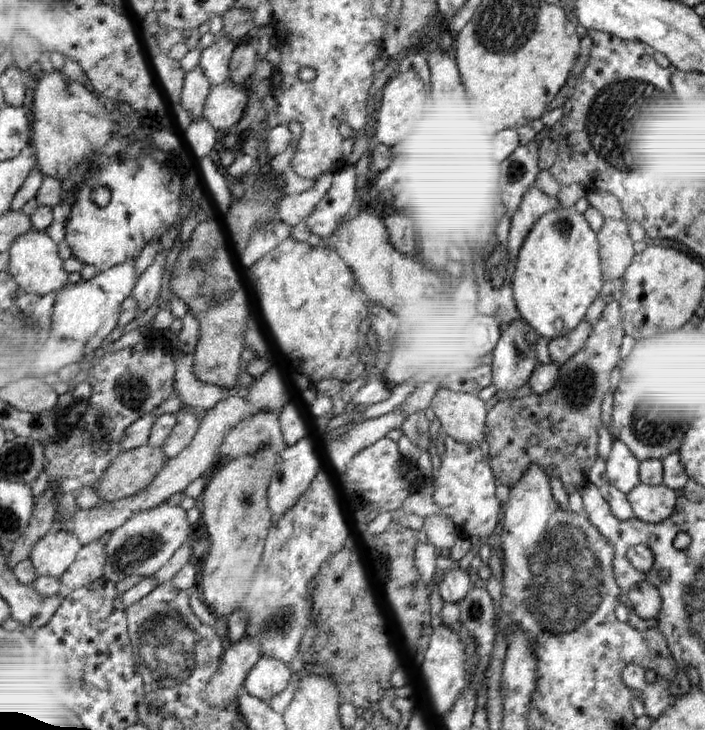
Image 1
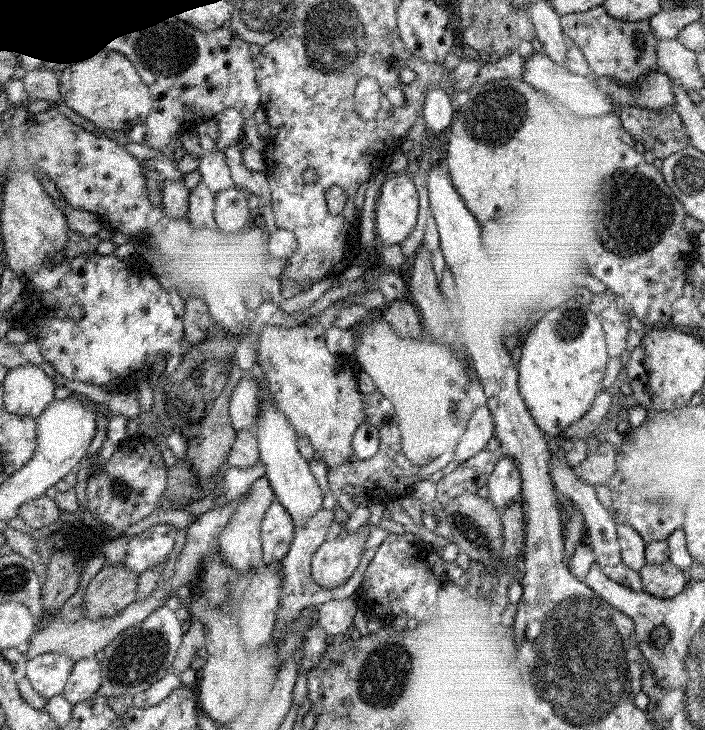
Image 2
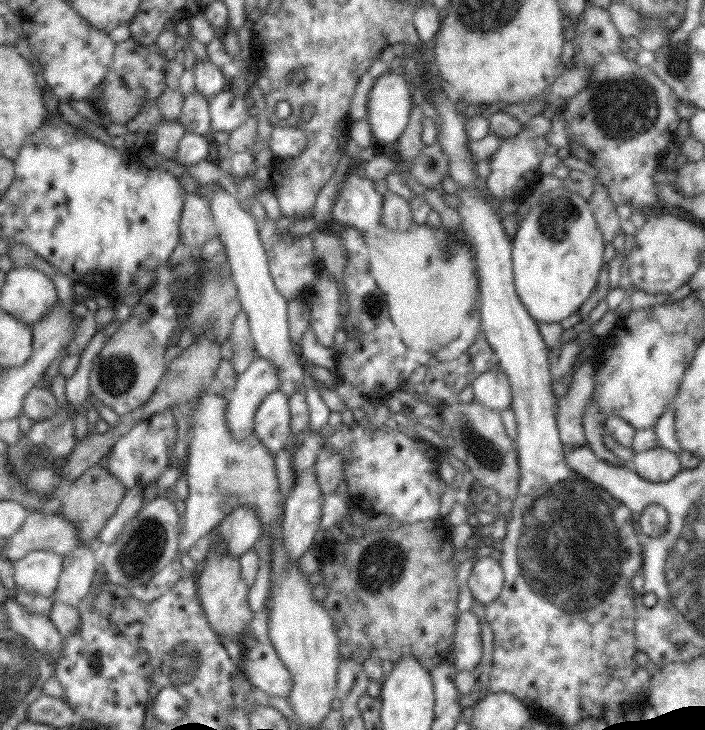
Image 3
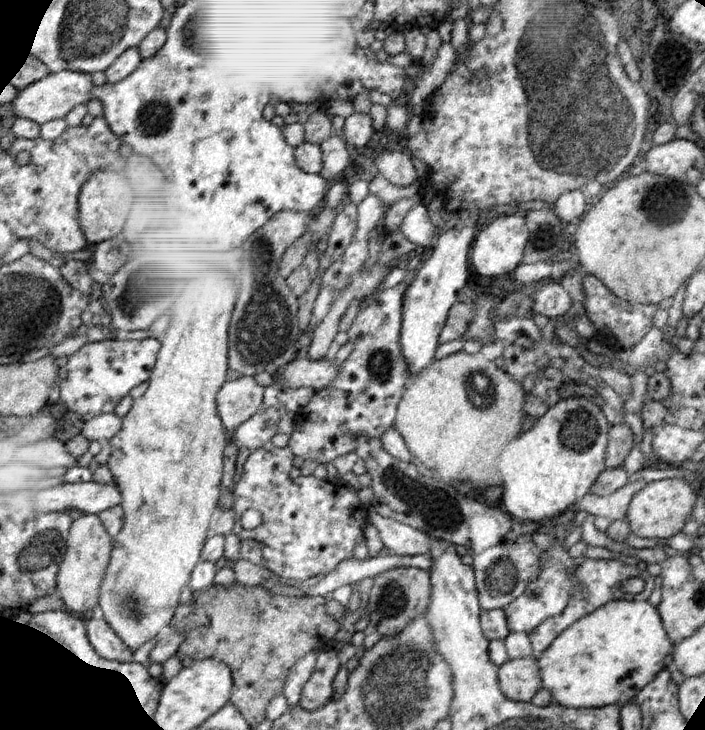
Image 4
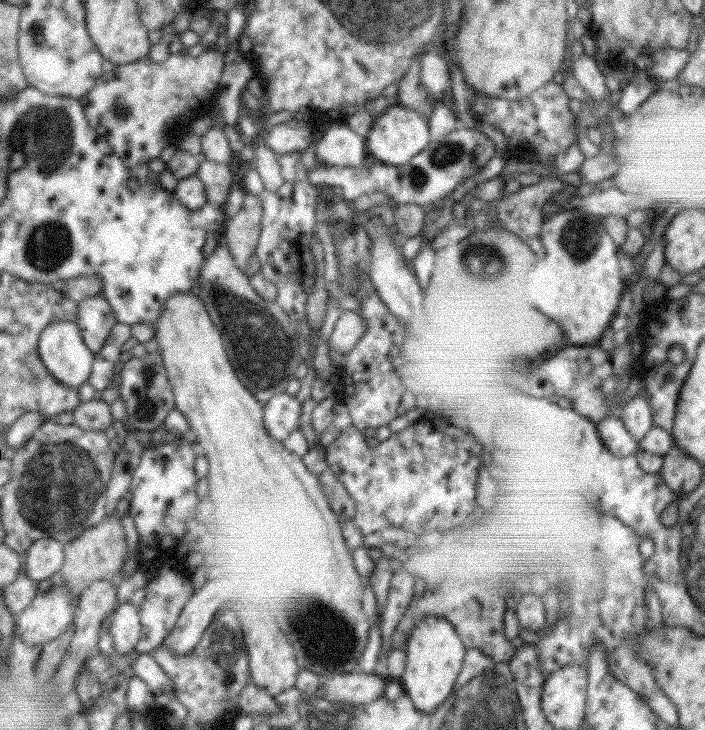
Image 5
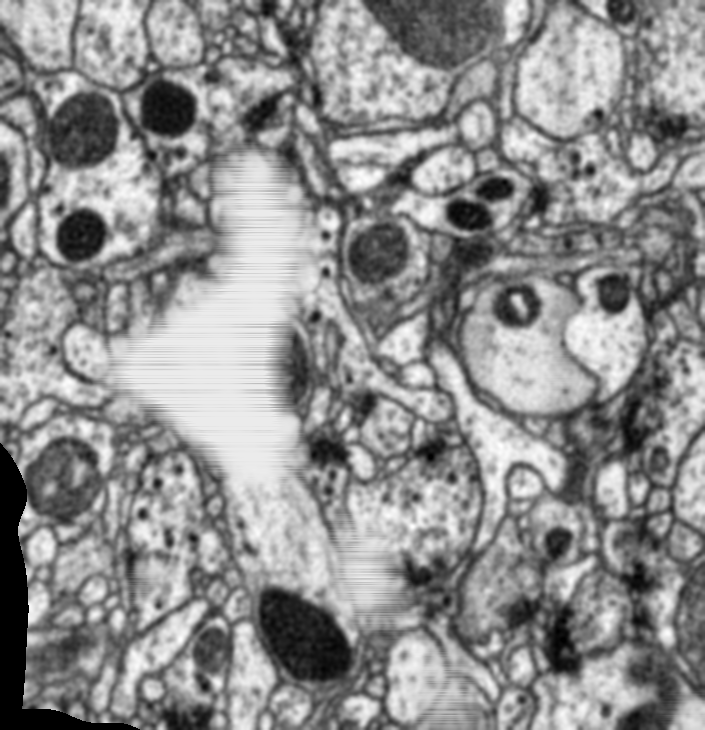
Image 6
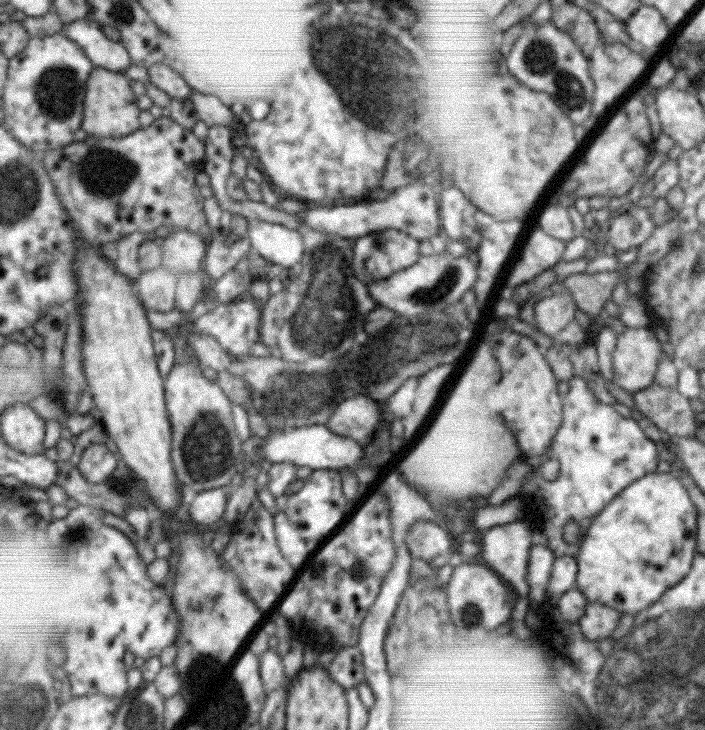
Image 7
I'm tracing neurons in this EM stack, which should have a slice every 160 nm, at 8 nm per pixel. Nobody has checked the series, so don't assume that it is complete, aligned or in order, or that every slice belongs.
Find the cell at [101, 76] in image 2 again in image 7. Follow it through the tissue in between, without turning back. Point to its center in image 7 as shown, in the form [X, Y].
[112, 113]

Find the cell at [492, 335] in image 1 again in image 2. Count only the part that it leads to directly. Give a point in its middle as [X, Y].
[480, 427]

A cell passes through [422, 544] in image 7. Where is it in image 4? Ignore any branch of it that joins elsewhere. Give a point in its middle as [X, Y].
[403, 540]

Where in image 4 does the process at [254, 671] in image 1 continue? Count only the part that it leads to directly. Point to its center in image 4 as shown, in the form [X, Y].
[100, 636]

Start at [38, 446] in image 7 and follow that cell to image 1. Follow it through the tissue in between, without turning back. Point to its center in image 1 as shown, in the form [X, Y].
[34, 262]

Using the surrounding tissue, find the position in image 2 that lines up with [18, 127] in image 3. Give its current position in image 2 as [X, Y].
[23, 233]

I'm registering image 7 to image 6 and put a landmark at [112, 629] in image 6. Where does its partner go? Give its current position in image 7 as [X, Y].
[48, 697]

